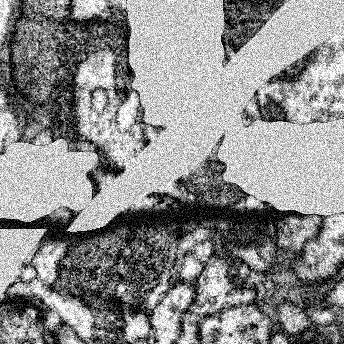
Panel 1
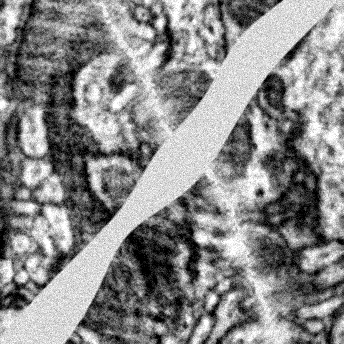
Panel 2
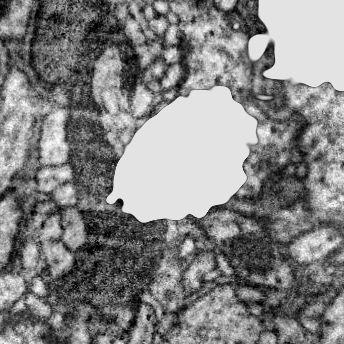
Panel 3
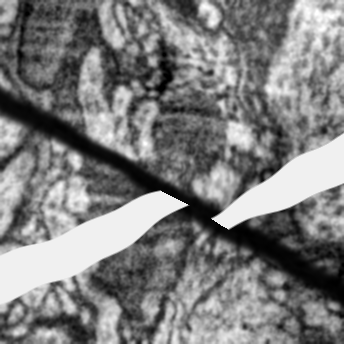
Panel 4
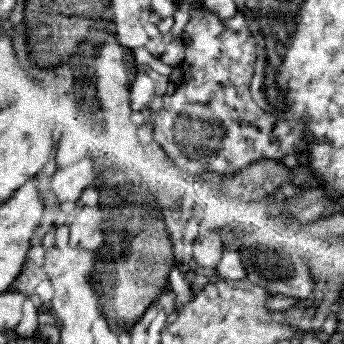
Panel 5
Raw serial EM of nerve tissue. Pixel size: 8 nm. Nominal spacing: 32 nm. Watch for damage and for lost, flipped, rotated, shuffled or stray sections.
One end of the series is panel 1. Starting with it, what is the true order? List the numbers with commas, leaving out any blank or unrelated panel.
1, 2, 3, 4, 5

